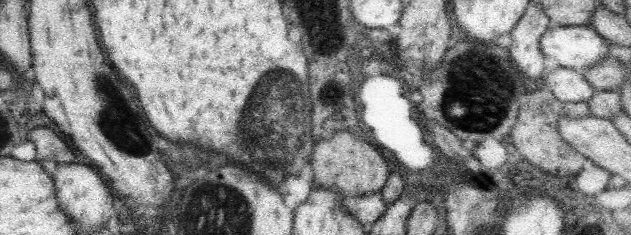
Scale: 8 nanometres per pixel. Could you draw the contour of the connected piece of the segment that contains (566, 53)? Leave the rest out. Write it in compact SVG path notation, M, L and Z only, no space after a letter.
M586 25L552 27L541 34L541 75L555 68L569 68L577 74L607 55L607 43Z

